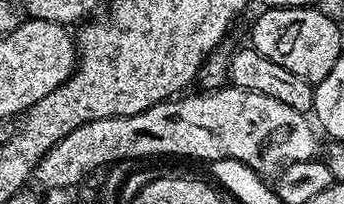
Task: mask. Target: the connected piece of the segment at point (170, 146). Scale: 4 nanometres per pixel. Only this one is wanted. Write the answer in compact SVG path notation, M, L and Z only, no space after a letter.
M222 85L204 93L206 95L186 94L172 101L157 103L151 109L135 113L131 117L103 117L102 120L87 121L86 124L79 125L40 159L35 179L45 187L73 187L88 171L97 171L120 159L149 161L152 155L186 155L189 159L207 159L206 161L231 158L265 172L273 171L276 167L284 168L290 163L307 162L318 154L317 135L309 128L309 123L305 120L308 118L302 112L291 109L291 105L283 105L283 101L275 101L275 97L232 85Z

